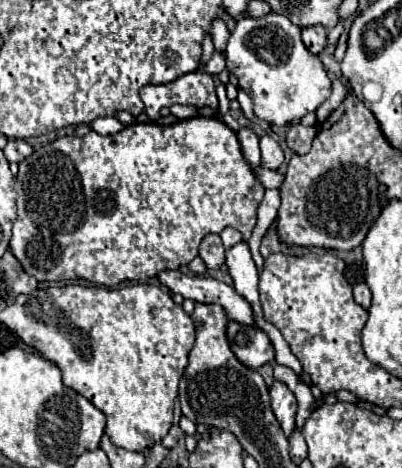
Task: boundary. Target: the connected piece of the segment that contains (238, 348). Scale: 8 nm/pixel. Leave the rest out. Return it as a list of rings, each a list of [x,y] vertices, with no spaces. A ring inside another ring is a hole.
[[[230,321],[226,329],[226,337],[236,359],[250,369],[256,369],[274,359],[274,347],[268,335],[256,327]]]

